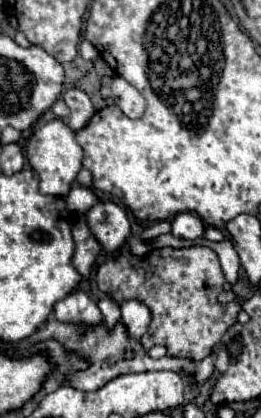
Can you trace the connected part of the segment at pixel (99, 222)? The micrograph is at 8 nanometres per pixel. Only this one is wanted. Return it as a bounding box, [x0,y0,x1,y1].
[87,201,131,251]

